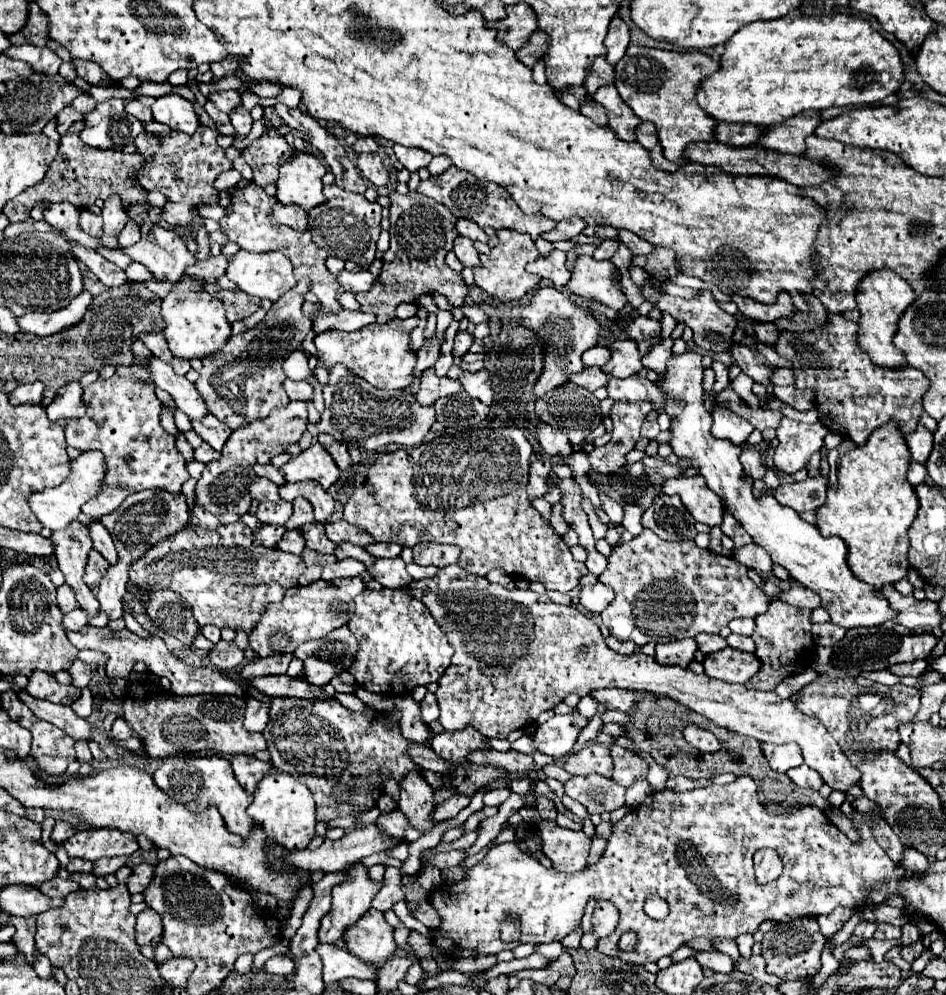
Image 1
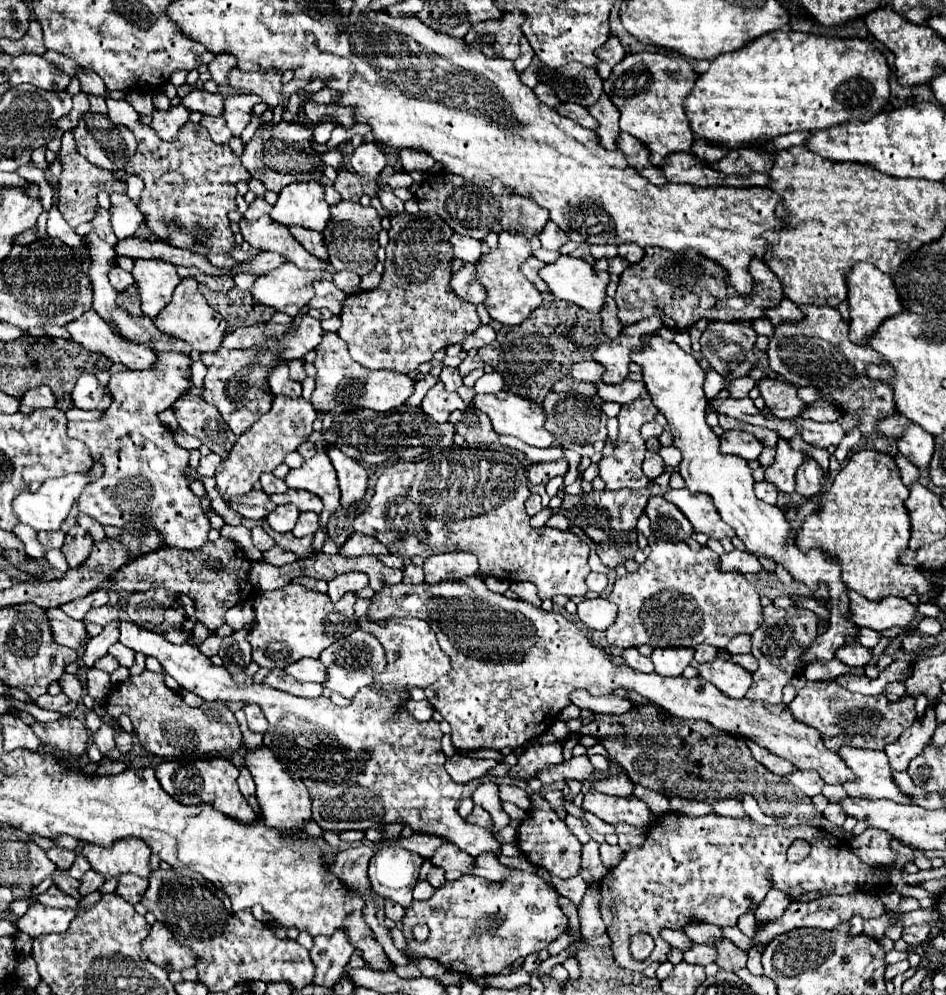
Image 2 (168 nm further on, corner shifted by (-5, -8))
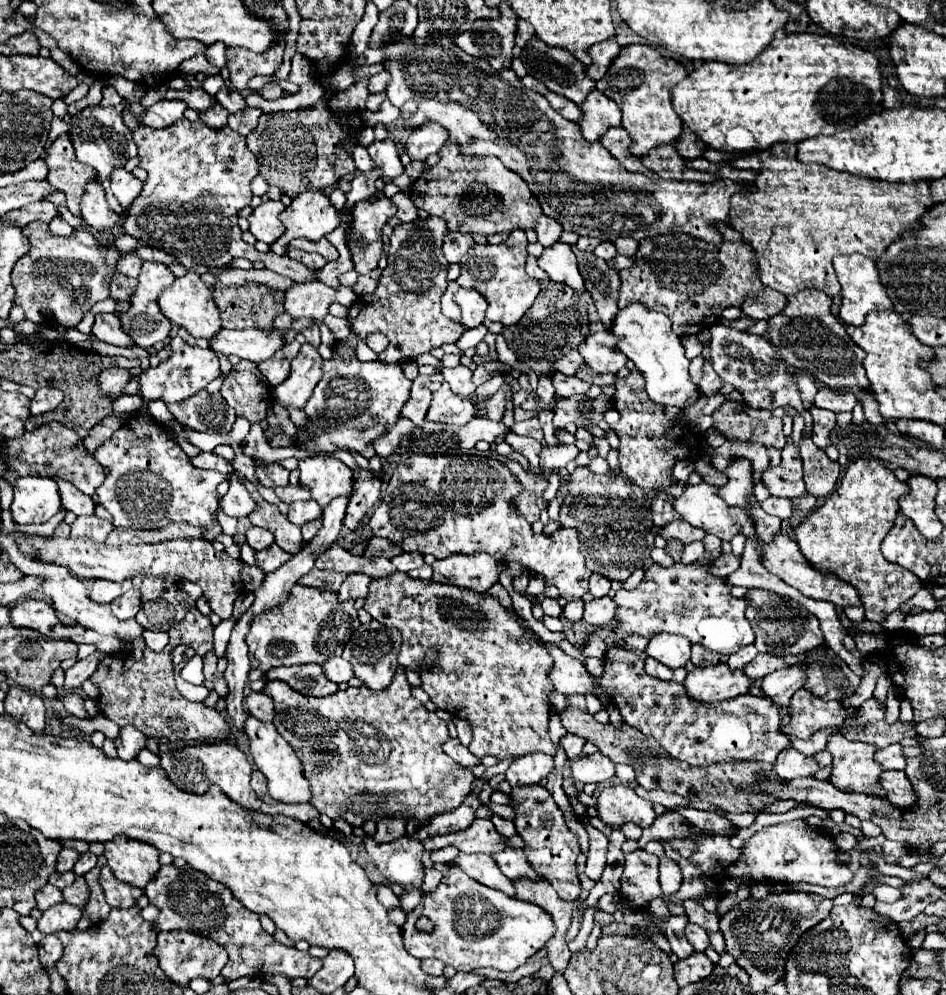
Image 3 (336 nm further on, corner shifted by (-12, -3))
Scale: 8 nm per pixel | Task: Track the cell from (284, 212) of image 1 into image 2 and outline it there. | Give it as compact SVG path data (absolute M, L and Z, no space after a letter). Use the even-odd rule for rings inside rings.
M291 226L289 230L291 230L293 238L295 238L309 254L313 254L313 256L319 258L319 260L327 260L327 258L329 258L329 256L327 256L327 248L325 248L325 244L323 244L323 234L321 234L321 232L305 230L305 228L301 228L301 226Z

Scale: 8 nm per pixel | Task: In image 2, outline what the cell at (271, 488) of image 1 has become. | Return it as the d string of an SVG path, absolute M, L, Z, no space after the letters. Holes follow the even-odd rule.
M251 490L243 496L235 496L227 504L231 510L235 510L243 518L251 518L251 520L263 520L275 508L271 498L263 490Z

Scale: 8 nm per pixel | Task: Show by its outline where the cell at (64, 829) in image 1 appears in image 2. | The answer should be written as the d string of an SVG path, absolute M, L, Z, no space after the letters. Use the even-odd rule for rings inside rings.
M53 848L53 850L47 852L47 856L49 856L51 862L55 862L57 870L69 870L71 864L75 862L77 854L71 852L71 850L65 850L65 848Z

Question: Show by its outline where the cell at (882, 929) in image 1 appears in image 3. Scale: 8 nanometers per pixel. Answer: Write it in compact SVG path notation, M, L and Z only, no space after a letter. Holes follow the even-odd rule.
M880 885L874 889L874 896L876 899L882 899L882 901L900 901L902 891L896 887L890 887L890 885Z

